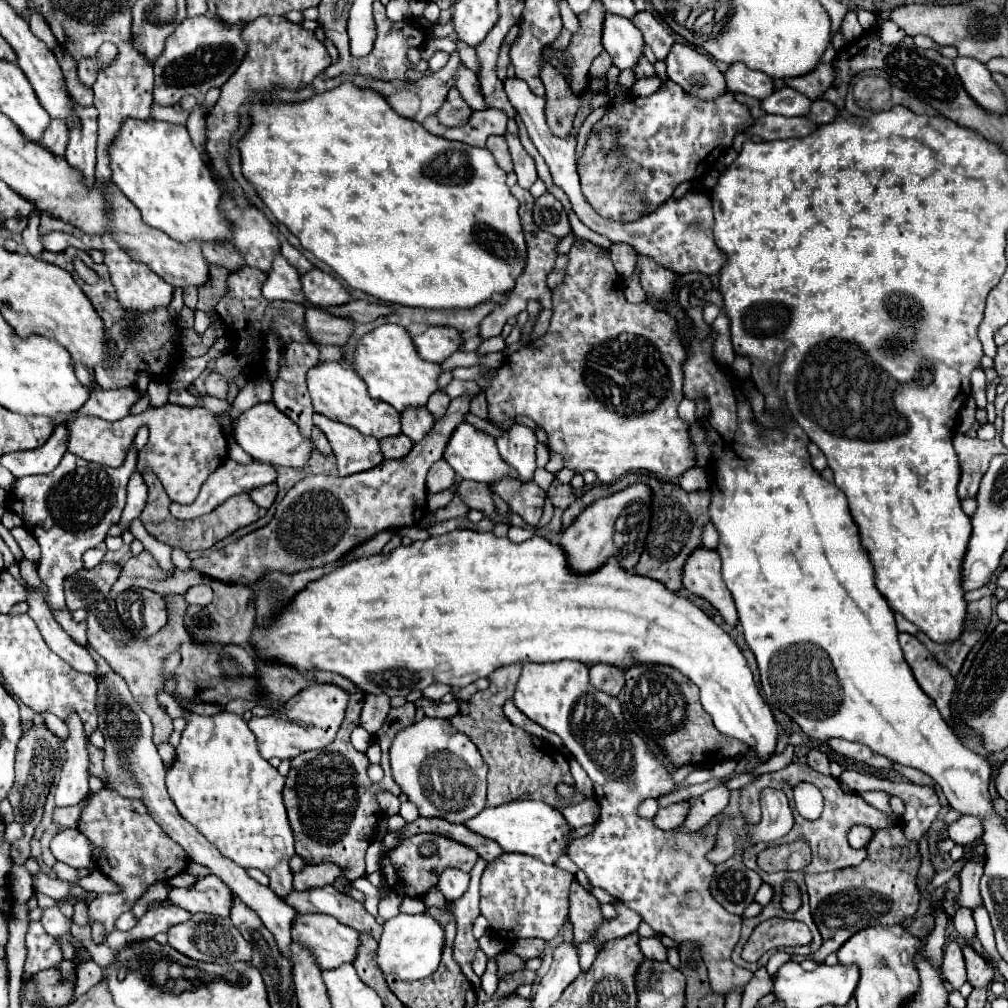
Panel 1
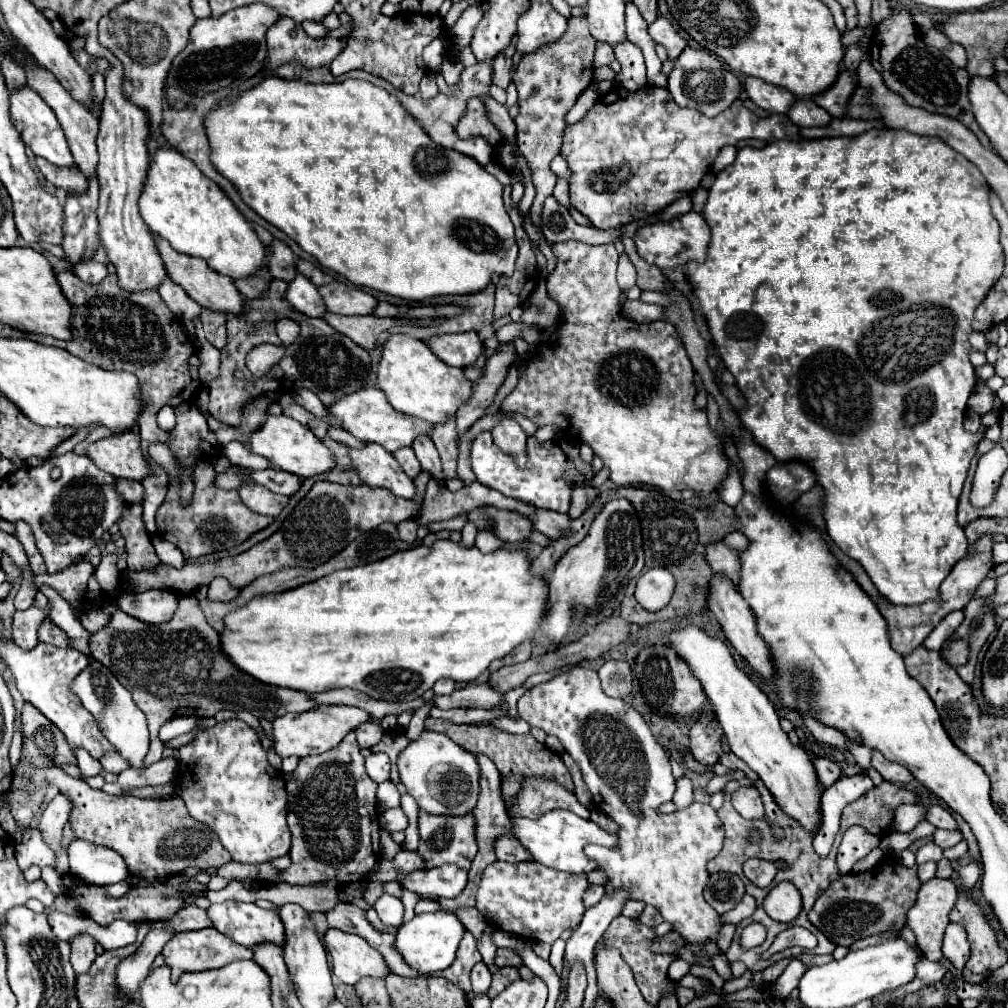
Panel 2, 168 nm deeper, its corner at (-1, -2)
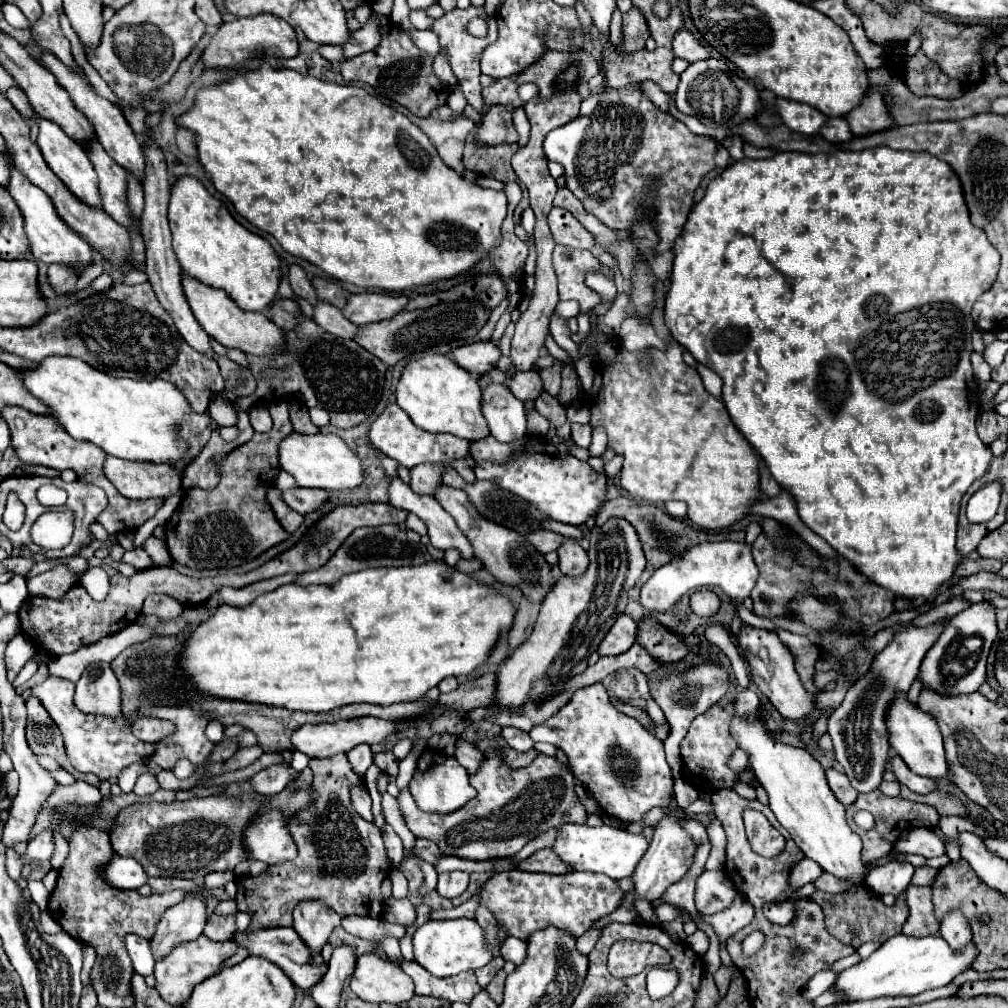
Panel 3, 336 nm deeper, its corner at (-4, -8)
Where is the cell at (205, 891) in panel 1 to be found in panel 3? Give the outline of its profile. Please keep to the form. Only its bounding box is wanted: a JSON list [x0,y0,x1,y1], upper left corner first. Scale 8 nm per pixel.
[235,927,327,991]

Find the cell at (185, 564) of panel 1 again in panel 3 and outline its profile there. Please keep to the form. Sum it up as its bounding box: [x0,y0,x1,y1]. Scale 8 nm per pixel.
[143,535,171,565]

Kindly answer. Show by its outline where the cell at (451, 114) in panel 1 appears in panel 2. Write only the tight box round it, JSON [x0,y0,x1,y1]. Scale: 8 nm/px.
[454,97,500,145]

